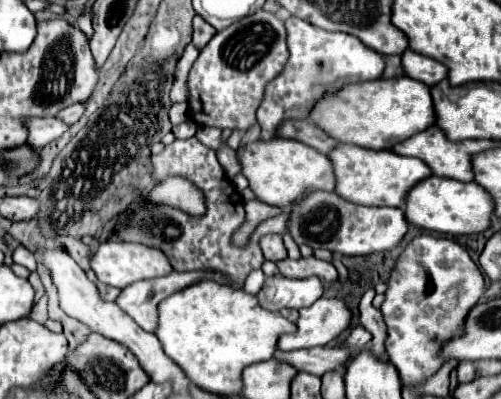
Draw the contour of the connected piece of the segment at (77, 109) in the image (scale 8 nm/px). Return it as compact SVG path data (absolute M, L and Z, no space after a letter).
M76 103L76 105L70 105L66 111L62 111L62 115L58 115L60 119L66 119L66 123L76 123L86 111L86 103Z

